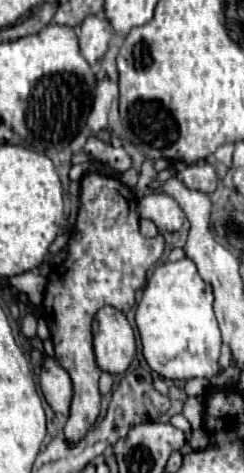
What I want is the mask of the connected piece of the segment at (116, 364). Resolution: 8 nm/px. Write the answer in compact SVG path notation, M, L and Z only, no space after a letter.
M106 305L94 315L94 357L96 365L106 373L124 373L136 353L136 339L126 317Z

